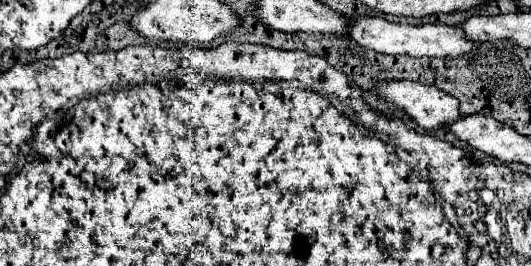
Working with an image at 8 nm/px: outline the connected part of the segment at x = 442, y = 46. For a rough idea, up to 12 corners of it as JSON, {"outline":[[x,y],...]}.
{"outline":[[361,16],[349,36],[381,54],[457,58],[477,44],[459,26]]}

